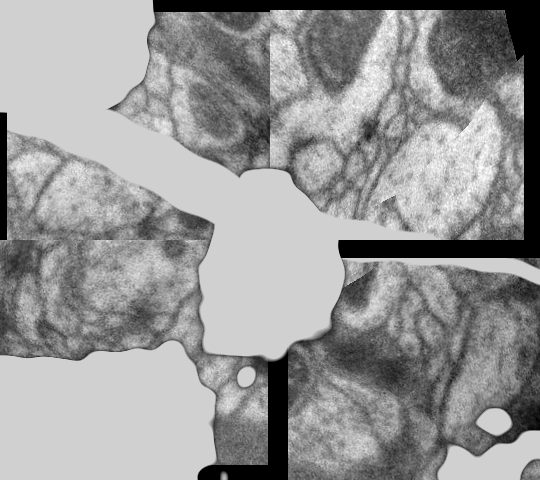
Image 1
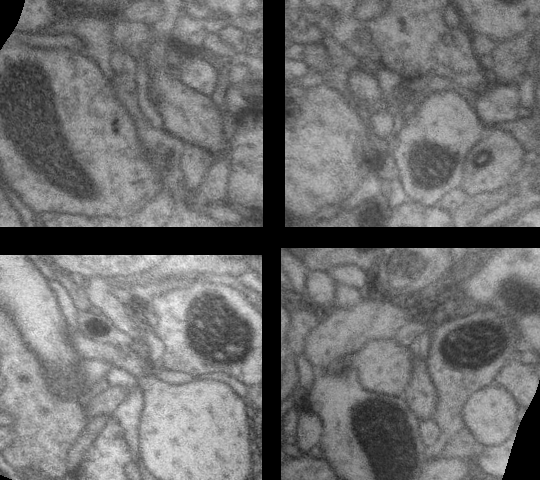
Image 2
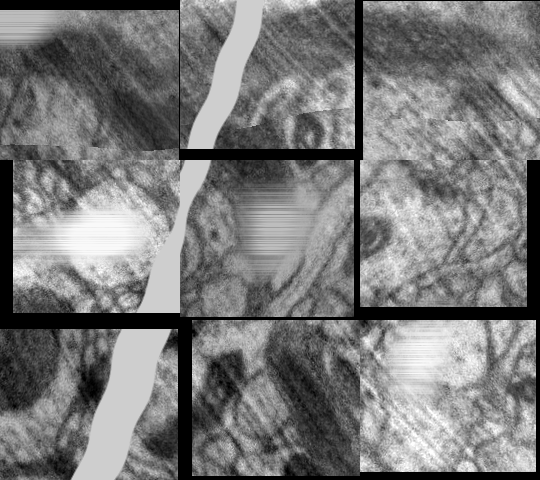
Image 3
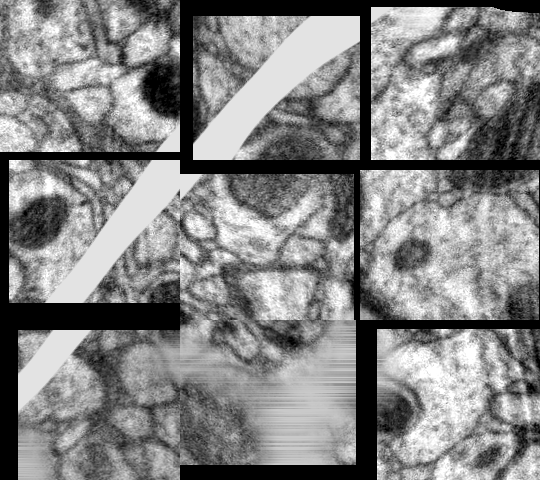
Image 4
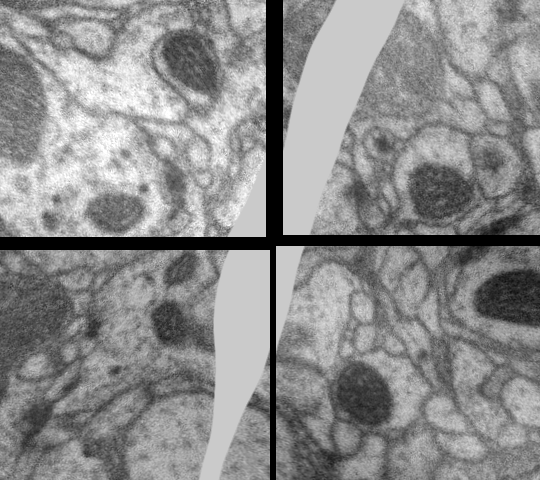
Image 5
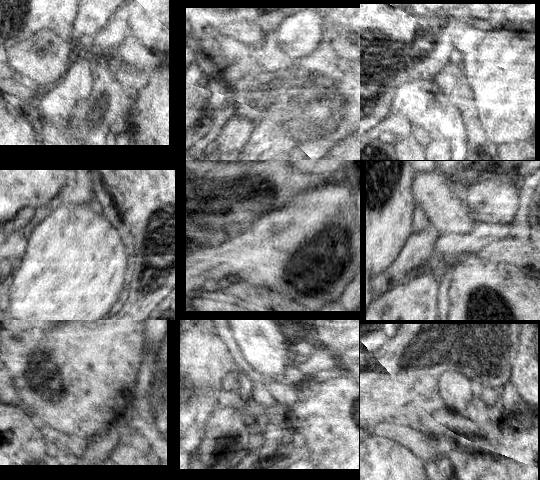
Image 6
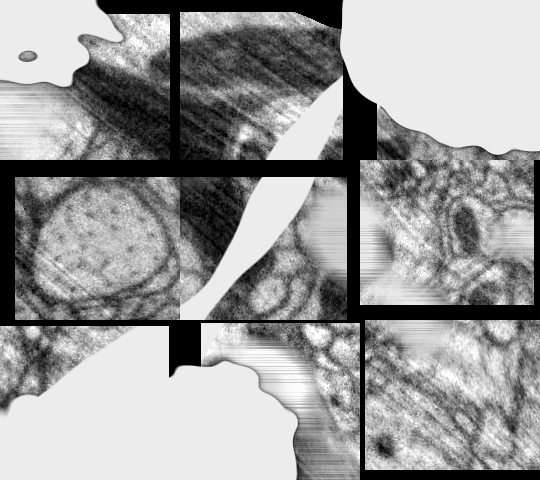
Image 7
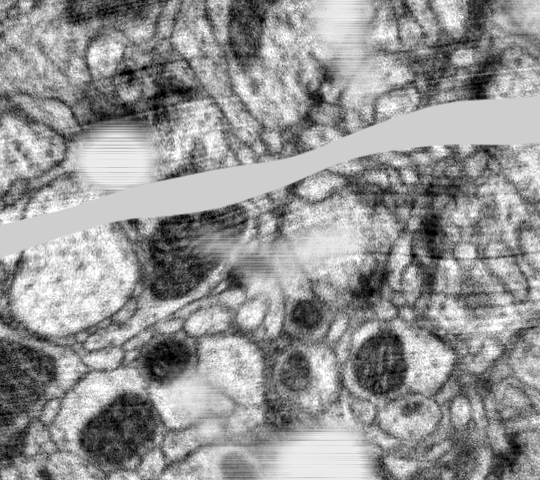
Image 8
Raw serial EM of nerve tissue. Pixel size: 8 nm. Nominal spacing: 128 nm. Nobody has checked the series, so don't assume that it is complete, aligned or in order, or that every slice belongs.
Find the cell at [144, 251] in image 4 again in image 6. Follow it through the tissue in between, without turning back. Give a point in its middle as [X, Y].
[435, 192]

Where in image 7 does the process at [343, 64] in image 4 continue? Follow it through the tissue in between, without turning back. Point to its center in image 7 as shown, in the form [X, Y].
[102, 239]

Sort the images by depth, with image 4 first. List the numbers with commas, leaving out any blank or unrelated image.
4, 5, 6, 8, 2, 1, 3, 7

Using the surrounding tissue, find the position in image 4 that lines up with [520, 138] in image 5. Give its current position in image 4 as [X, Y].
[118, 405]

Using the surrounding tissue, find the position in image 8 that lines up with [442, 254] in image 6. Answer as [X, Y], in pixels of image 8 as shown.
[247, 427]

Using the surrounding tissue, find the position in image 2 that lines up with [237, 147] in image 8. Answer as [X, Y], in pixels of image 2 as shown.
[180, 270]

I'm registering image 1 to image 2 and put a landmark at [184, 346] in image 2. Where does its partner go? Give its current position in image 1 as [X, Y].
[394, 288]

